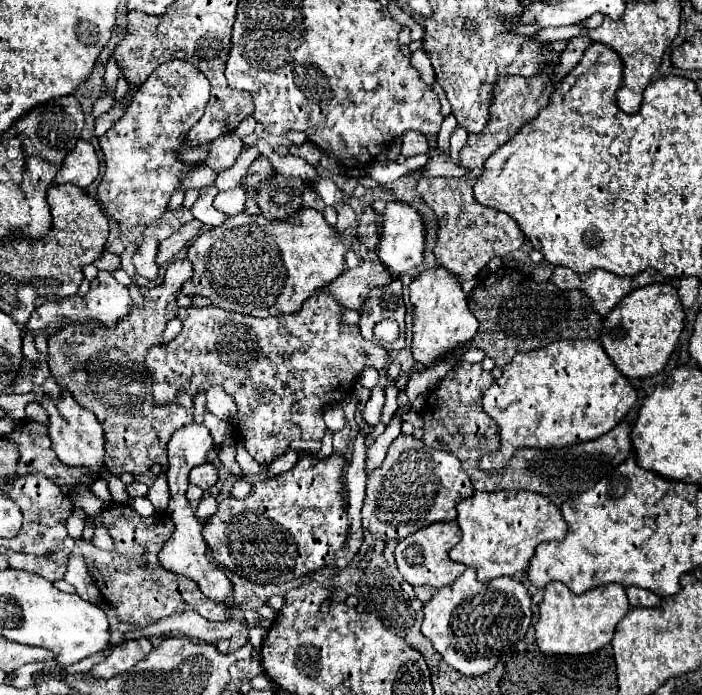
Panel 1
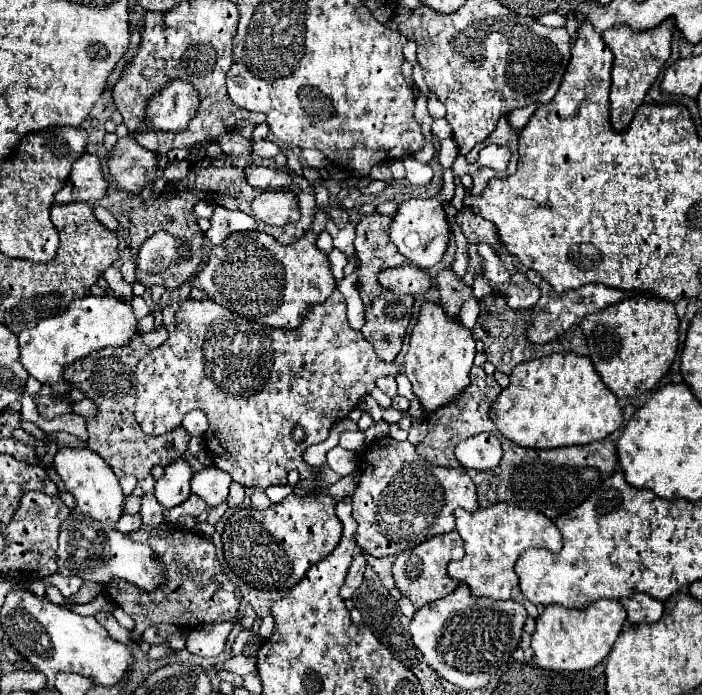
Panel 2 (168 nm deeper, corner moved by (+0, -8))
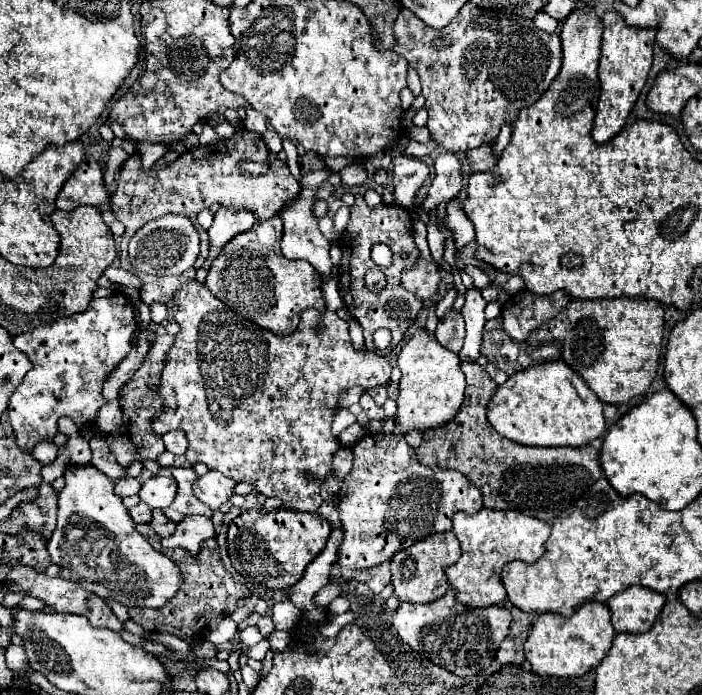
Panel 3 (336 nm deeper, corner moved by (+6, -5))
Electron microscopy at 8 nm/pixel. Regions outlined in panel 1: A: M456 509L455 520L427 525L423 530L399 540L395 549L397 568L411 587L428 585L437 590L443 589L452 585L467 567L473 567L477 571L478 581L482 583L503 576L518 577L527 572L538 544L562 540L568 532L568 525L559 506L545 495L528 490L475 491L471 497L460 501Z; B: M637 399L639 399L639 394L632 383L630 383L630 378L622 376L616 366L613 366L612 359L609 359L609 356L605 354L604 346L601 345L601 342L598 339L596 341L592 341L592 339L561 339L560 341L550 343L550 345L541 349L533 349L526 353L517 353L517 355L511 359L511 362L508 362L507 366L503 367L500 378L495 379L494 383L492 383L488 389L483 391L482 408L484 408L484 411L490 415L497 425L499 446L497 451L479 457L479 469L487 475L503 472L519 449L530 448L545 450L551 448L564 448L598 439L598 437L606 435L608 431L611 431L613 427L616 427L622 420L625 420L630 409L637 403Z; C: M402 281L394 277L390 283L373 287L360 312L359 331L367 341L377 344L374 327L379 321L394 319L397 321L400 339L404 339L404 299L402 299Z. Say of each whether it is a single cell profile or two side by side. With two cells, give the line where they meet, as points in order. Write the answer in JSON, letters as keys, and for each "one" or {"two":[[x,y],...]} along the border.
{"A":{"two":[[456,520],[461,536],[448,552],[448,555],[453,560],[467,566]]},"B":"one","C":"one"}

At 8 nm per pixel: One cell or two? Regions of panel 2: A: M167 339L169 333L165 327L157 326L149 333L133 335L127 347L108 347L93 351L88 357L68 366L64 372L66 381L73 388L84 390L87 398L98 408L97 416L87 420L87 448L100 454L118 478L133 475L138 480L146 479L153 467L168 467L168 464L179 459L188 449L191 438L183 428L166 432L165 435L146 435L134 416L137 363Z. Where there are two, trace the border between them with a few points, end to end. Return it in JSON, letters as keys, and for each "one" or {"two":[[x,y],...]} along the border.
{"A":"one"}

